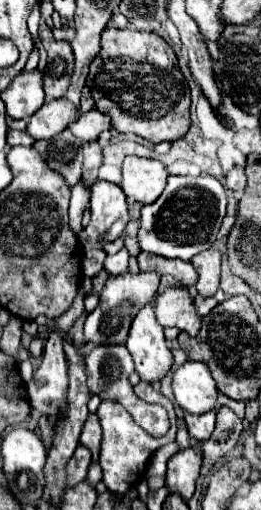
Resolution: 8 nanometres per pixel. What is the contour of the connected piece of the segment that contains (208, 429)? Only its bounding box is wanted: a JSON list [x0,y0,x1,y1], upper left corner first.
[184,411,214,441]

